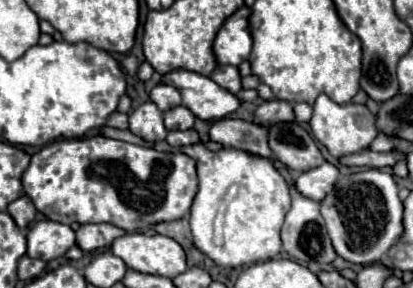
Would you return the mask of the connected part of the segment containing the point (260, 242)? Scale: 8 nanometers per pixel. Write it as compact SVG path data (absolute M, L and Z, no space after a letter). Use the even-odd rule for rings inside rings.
M104 126L102 136L126 140L138 146L154 146L162 152L186 152L198 162L198 180L200 188L192 202L190 210L190 228L194 246L212 258L220 268L236 268L250 266L262 260L270 260L280 254L280 228L284 216L290 208L290 192L286 180L276 170L272 158L254 156L244 150L224 148L220 152L212 152L202 144L172 148L162 142L148 142L130 130L116 130Z

